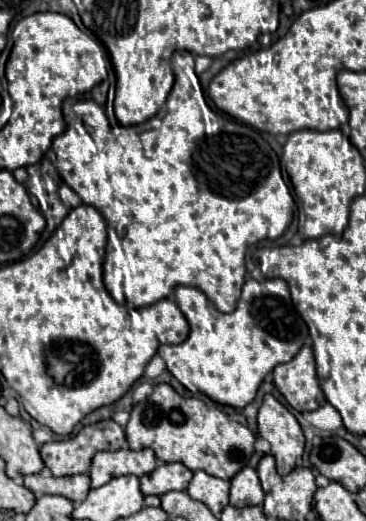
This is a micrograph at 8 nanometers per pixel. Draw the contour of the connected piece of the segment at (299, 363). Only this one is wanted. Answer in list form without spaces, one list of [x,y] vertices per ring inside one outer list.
[[[302,347],[292,361],[274,367],[274,385],[296,411],[314,411],[326,403],[324,393],[316,379],[316,363],[310,347]]]

